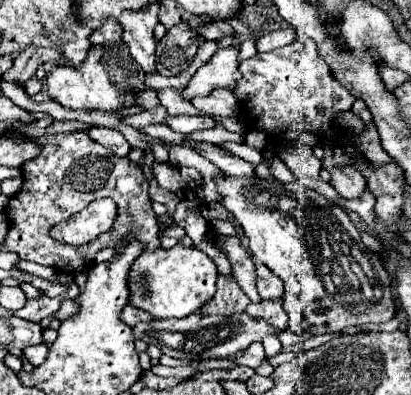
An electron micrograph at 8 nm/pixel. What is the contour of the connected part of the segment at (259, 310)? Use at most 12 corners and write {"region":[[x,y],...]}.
{"region":[[282,298],[248,304],[252,318],[264,318],[278,332],[288,328]]}

